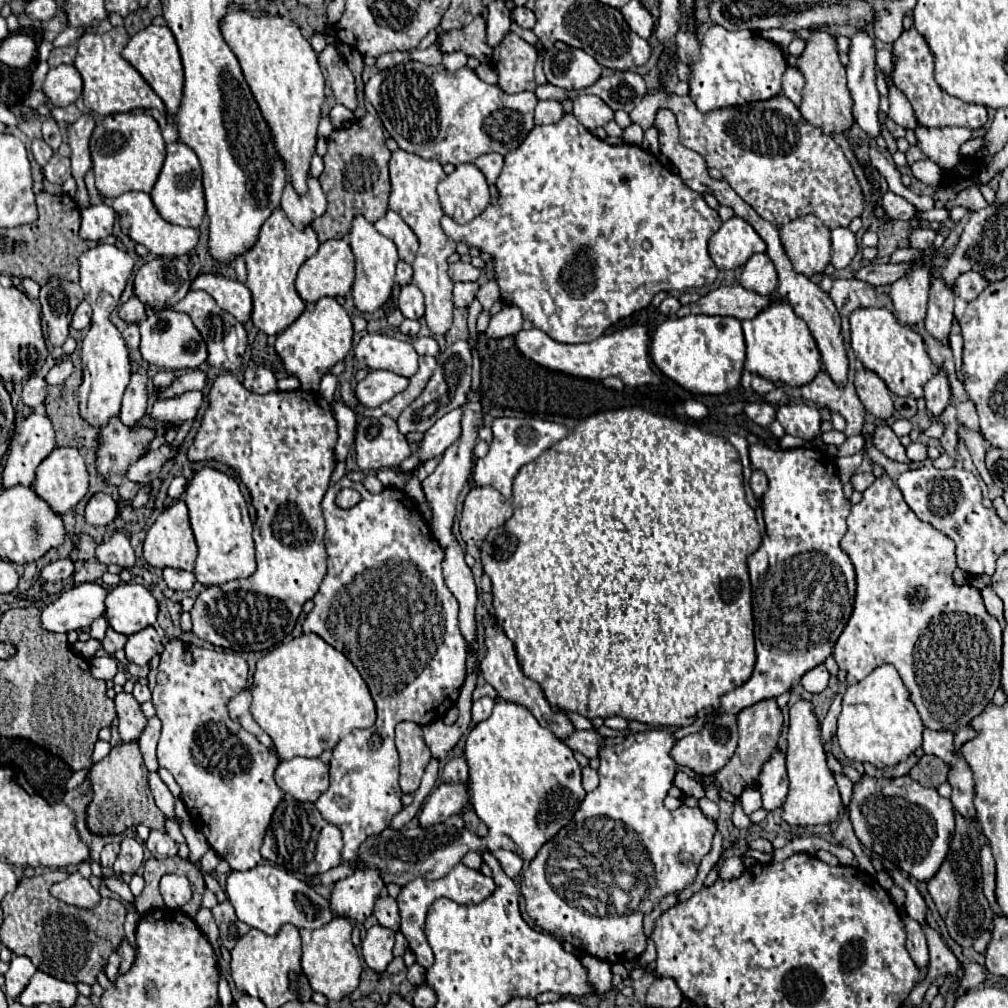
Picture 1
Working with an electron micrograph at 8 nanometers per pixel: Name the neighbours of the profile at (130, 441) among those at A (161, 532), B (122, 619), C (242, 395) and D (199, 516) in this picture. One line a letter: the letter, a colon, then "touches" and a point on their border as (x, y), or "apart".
A: apart
B: apart
C: apart
D: apart

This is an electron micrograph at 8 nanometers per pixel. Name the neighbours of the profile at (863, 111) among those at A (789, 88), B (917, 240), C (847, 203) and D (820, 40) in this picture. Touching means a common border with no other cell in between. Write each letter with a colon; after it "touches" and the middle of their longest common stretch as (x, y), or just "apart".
A: apart
B: apart
C: apart
D: touches (849, 94)

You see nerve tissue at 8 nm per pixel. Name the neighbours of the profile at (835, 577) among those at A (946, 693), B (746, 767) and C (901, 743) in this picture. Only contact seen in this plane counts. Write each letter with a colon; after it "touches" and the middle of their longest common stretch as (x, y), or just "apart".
A: touches (854, 578)
B: touches (755, 703)
C: apart

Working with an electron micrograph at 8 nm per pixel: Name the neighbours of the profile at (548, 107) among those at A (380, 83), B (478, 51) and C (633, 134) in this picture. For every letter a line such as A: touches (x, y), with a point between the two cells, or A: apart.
A: touches (533, 113)
B: apart
C: apart

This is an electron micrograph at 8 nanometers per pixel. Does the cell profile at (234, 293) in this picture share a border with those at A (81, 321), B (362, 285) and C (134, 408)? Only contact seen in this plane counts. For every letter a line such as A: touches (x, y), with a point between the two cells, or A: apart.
A: apart
B: apart
C: apart

